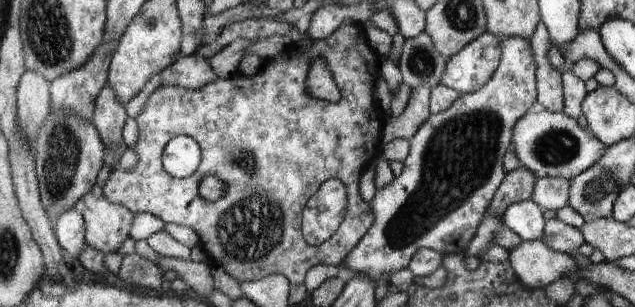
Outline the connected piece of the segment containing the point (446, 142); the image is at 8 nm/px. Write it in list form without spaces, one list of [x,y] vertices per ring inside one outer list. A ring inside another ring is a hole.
[[[501,37],[500,41],[502,42],[502,61],[495,75],[492,76],[492,79],[488,81],[482,89],[476,89],[474,93],[467,93],[466,95],[458,97],[455,103],[452,104],[450,108],[446,109],[446,111],[437,114],[431,113],[428,119],[422,123],[420,129],[416,131],[416,135],[411,139],[409,153],[403,161],[404,167],[402,173],[395,176],[390,185],[376,191],[376,195],[374,195],[374,199],[372,199],[375,223],[367,235],[359,241],[354,251],[352,251],[343,262],[343,264],[346,265],[346,269],[350,269],[354,275],[362,275],[362,273],[364,273],[364,275],[368,275],[373,282],[377,282],[382,276],[391,276],[394,275],[394,273],[398,273],[400,269],[408,269],[411,260],[415,257],[415,253],[418,252],[420,248],[439,248],[443,255],[450,255],[450,253],[466,254],[467,248],[470,247],[470,243],[474,239],[479,225],[483,221],[483,216],[486,215],[487,210],[490,208],[491,201],[494,199],[499,185],[502,184],[503,180],[507,177],[503,160],[506,158],[506,153],[512,144],[512,129],[514,129],[514,125],[518,123],[518,120],[521,120],[538,100],[538,78],[536,77],[538,73],[538,63],[535,61],[530,39],[528,39],[528,37]]]

